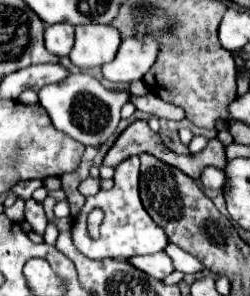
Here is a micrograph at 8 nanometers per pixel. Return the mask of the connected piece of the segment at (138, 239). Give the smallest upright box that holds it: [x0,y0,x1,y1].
[72,156,168,260]

